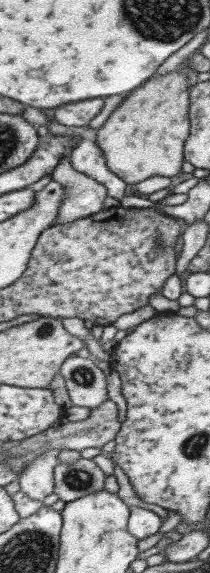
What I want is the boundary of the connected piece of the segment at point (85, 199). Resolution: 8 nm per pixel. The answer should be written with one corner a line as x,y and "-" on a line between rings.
68,155
62,157
50,176
51,179
64,185
62,200
55,219
50,225
87,217
102,209
103,199
108,196
105,187
94,179
75,171
69,163

